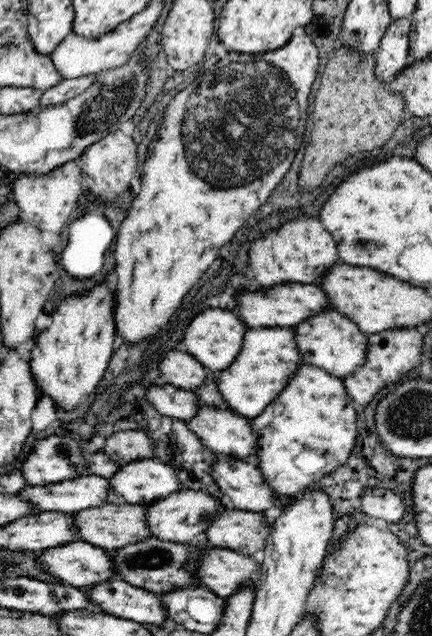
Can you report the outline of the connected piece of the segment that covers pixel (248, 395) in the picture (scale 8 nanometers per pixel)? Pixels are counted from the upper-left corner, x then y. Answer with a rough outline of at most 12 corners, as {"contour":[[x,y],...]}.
{"contour":[[291,327],[249,328],[217,378],[252,420],[303,365]]}

